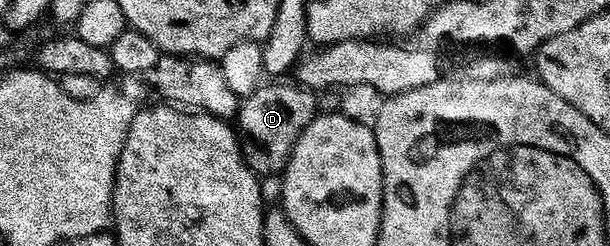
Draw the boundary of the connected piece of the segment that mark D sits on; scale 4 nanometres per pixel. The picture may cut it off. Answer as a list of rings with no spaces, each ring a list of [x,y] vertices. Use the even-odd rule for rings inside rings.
[[[272,80],[267,84],[260,85],[250,97],[243,99],[240,104],[238,141],[244,152],[244,163],[258,176],[265,176],[264,174],[279,175],[283,171],[285,164],[288,163],[288,158],[292,155],[292,149],[298,136],[302,136],[304,129],[311,124],[312,119],[318,113],[317,95],[312,90],[301,84],[291,86],[290,83],[284,81],[288,80]]]

